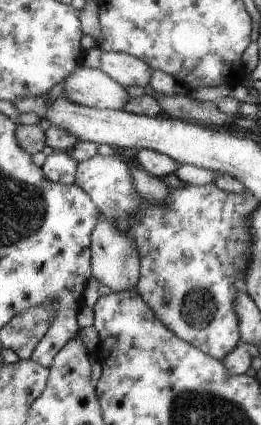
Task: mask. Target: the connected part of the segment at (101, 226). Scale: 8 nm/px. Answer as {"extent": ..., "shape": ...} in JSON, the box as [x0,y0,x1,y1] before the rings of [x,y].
{"extent":[90,217,140,291],"shape":[[[101,217],[91,231],[90,267],[92,276],[111,291],[129,290],[136,285],[140,260],[134,242],[107,218]]]}

